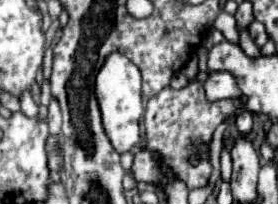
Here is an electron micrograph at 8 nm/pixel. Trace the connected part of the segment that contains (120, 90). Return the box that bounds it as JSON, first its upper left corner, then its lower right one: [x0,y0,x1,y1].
[95,53,145,153]

